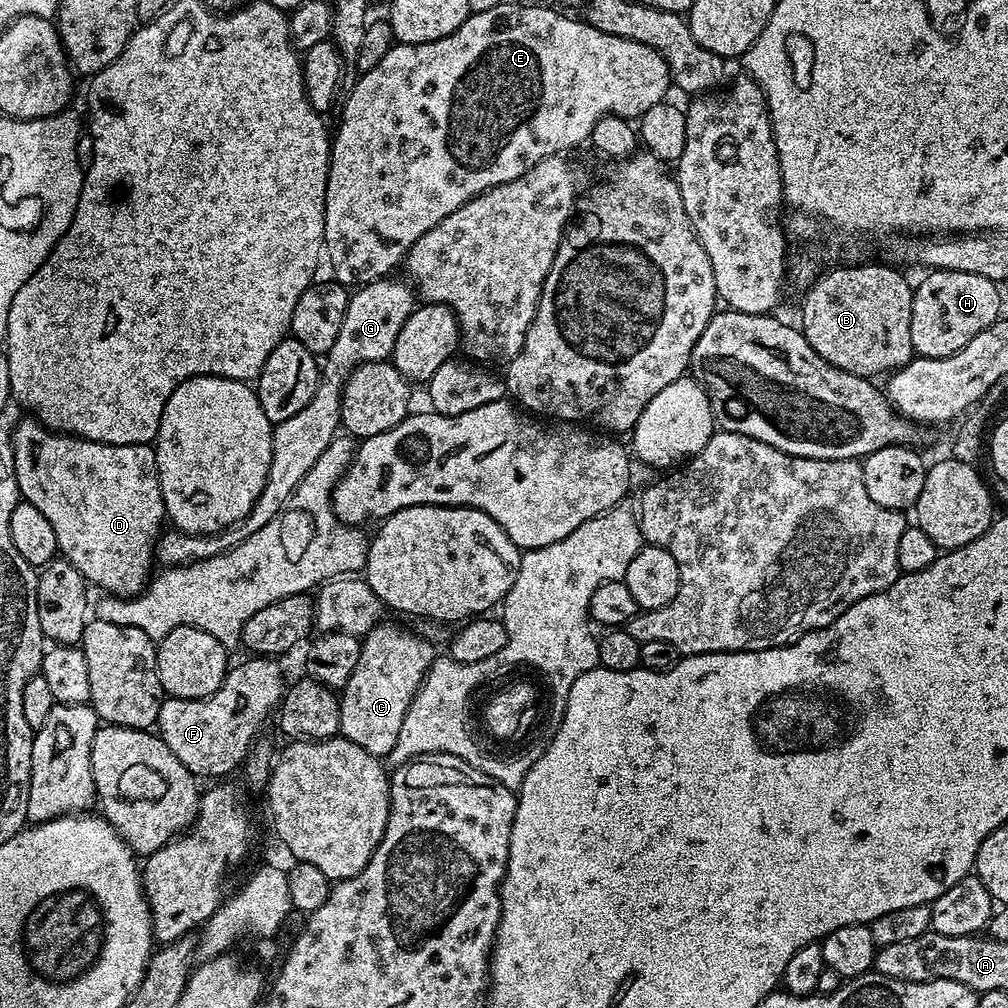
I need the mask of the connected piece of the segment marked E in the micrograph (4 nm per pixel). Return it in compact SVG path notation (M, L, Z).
M501 2L490 10L471 13L466 18L466 22L462 22L462 26L458 26L458 30L454 30L454 34L450 34L446 38L438 38L434 42L426 42L425 44L397 43L390 50L390 54L386 54L386 58L382 58L382 62L378 62L378 66L374 66L374 70L363 73L359 79L360 81L353 86L352 93L349 94L348 101L344 104L344 113L340 116L340 125L334 128L334 135L331 137L332 161L328 163L326 206L324 207L324 252L326 253L326 260L327 263L328 260L332 263L332 272L336 275L333 276L335 283L345 286L355 285L357 282L360 284L369 284L372 280L385 279L391 273L388 271L399 260L401 263L407 257L409 250L414 246L414 242L418 242L418 238L422 238L422 234L426 234L426 230L434 230L434 226L438 226L438 222L442 222L442 218L446 218L446 214L454 214L454 210L458 210L458 206L470 202L474 197L482 195L483 192L490 190L494 186L502 186L506 182L514 182L514 178L526 174L526 170L530 170L535 164L542 162L542 158L568 154L571 148L578 147L583 140L585 143L591 137L594 126L604 116L639 118L643 112L650 110L650 106L665 103L667 96L664 95L667 94L668 88L670 89L670 85L672 84L672 76L668 73L668 63L662 58L662 54L658 54L658 50L654 50L650 46L642 46L642 42L634 42L630 38L618 38L614 34L606 34L583 19L577 18L575 20L572 16L563 16L562 13L555 12L552 8L543 8L540 4L507 4L507 2Z

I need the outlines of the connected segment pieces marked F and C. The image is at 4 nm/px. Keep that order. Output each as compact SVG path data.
M248 658L245 664L240 664L237 666L229 667L227 674L224 675L224 681L222 686L218 686L218 690L214 690L212 696L207 696L205 700L187 700L186 698L178 698L177 696L168 696L160 704L160 709L158 710L158 718L156 719L155 727L158 729L158 735L160 739L166 742L166 746L170 746L170 754L174 754L174 758L178 758L178 762L182 762L182 766L186 766L186 770L190 770L192 775L197 778L203 778L203 776L220 776L216 778L224 778L227 772L232 772L243 765L244 760L247 758L248 752L251 750L252 745L256 743L258 737L261 735L260 727L268 720L268 715L275 713L277 711L278 705L284 698L286 691L286 679L280 673L280 668L275 659L272 658Z
M381 622L370 629L360 646L358 666L354 666L350 682L339 693L340 735L354 746L362 746L366 754L391 757L406 710L410 710L410 702L414 702L433 659L431 642L408 628Z

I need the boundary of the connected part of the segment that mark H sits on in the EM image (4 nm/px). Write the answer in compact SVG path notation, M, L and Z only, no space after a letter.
M932 270L925 276L920 285L915 285L910 314L910 342L917 357L946 358L1001 319L997 281L969 272Z

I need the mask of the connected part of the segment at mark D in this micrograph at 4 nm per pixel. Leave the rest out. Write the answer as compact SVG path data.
M20 420L11 429L14 474L21 497L38 506L54 529L59 555L84 575L89 585L97 584L104 594L121 598L139 596L153 575L156 545L166 513L158 478L156 449L147 444L103 444L80 436L57 434L39 420Z

